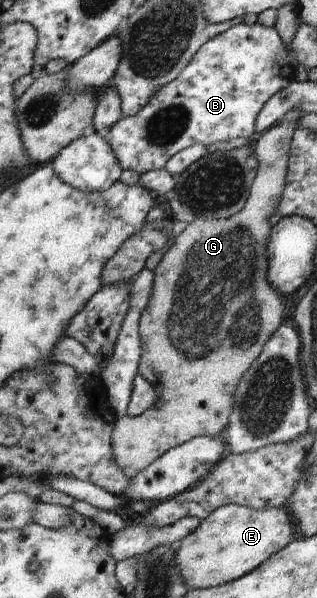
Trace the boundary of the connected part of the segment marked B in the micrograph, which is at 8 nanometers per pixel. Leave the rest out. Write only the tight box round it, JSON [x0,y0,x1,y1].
[108,23,294,175]

